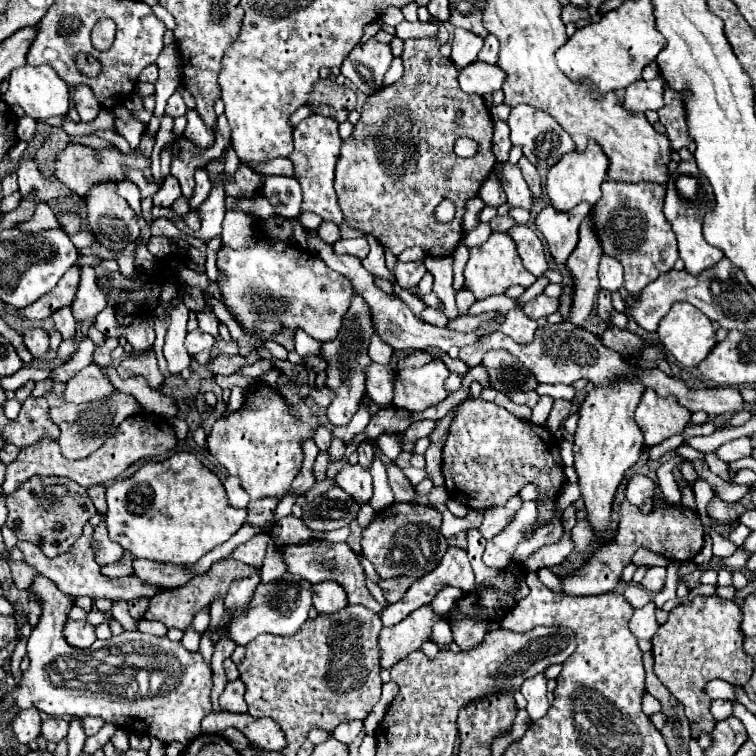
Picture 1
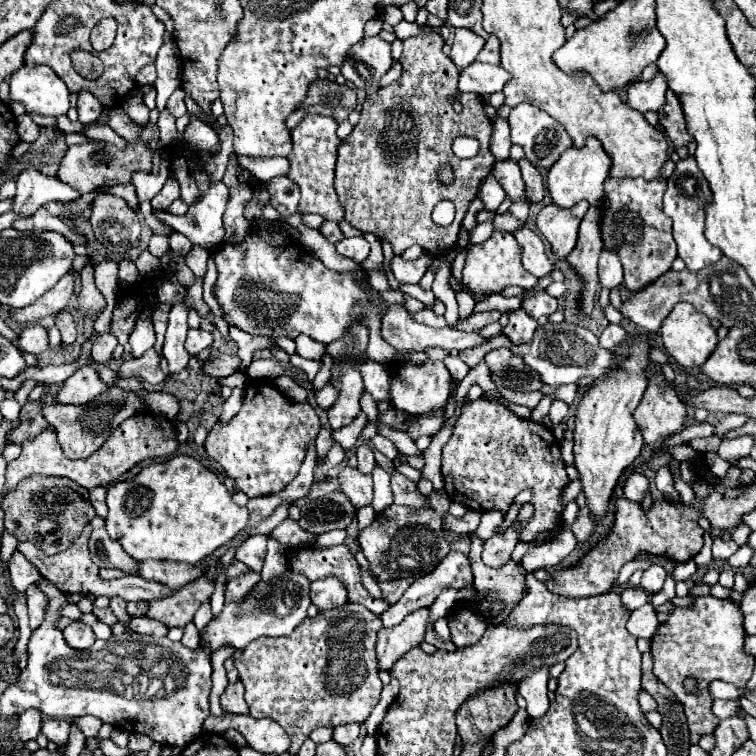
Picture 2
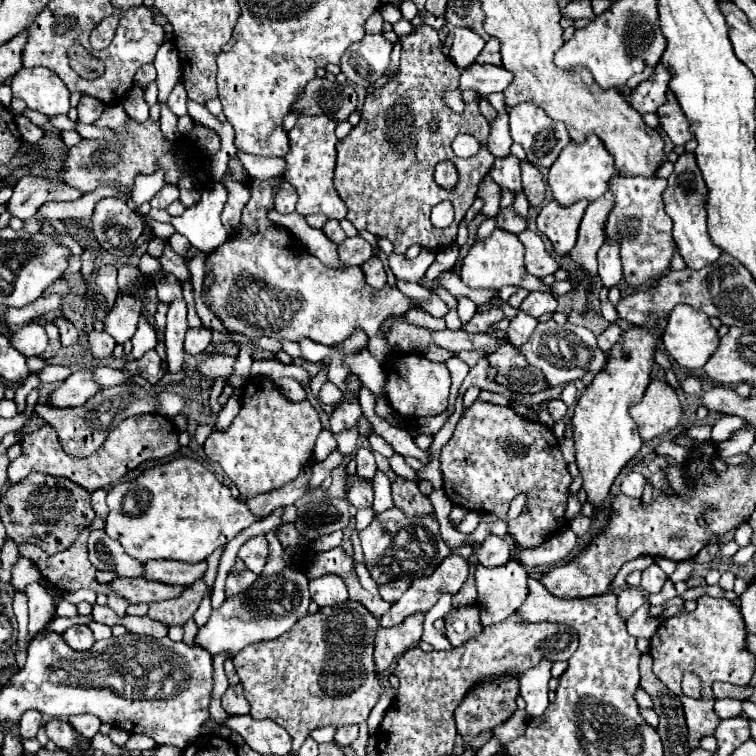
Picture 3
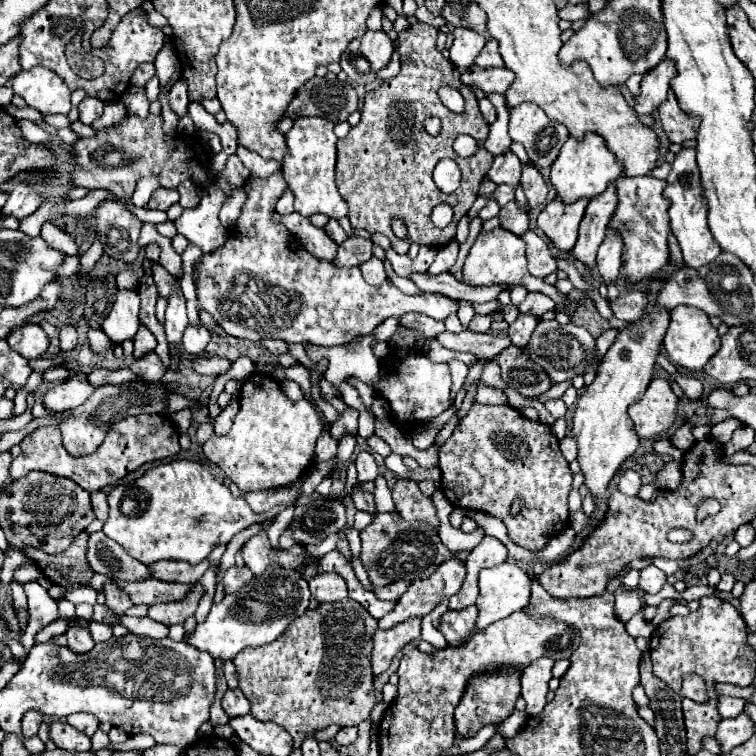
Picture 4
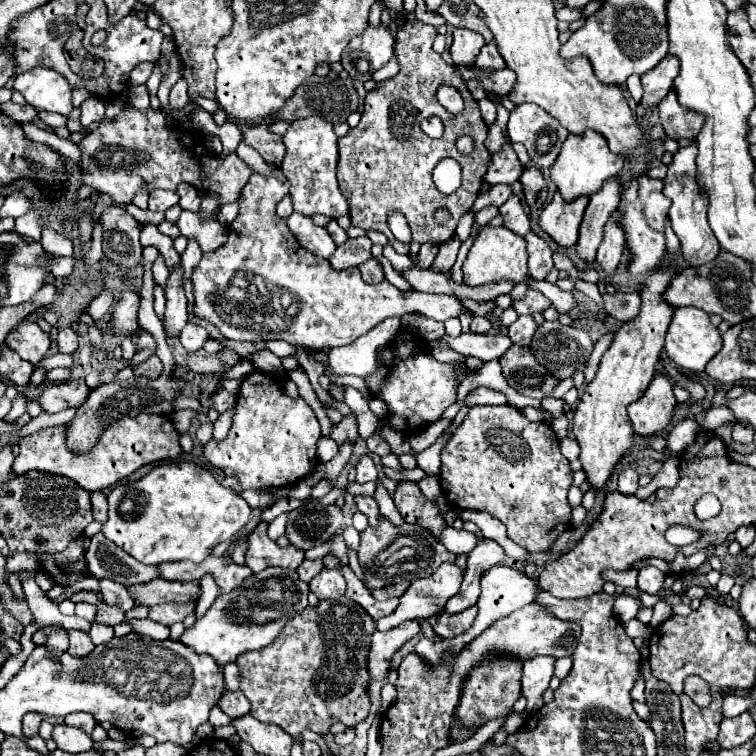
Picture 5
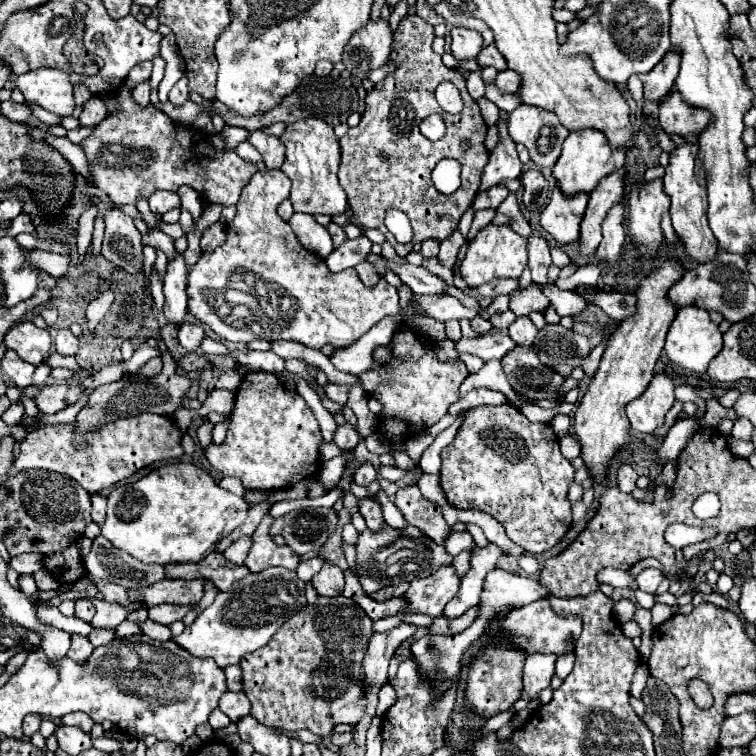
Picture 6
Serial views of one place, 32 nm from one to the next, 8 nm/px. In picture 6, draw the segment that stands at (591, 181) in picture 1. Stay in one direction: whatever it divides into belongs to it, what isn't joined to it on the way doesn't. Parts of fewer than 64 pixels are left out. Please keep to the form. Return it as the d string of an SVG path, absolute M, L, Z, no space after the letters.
M598 130L572 132L562 144L562 154L552 168L552 176L556 178L564 196L568 196L568 198L574 194L580 194L580 192L590 194L592 188L596 188L596 184L600 184L600 180L604 176L608 176L608 172L616 172L616 168L624 166L624 158L626 158L626 152L610 150L608 140L604 138L602 132L598 132Z

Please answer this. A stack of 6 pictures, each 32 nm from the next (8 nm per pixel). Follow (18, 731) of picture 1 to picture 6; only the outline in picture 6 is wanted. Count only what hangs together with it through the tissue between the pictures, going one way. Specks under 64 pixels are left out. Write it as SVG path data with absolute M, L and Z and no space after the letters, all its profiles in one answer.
M28 714L28 716L24 716L24 736L32 736L34 732L38 732L40 722L42 722L40 714Z

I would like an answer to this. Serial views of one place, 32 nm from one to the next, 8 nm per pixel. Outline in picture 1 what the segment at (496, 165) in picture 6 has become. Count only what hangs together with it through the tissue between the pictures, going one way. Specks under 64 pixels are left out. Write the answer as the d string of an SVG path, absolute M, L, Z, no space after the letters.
M508 162L496 164L496 168L502 168L502 186L504 186L508 204L512 208L520 206L520 208L528 208L530 210L532 204L534 204L534 196L532 196L528 184L524 182L524 178L520 174L520 168L512 166Z

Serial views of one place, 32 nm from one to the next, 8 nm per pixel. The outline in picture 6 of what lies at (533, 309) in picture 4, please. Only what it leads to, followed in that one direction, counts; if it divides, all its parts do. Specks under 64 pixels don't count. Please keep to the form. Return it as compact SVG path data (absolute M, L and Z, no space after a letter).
M530 284L520 294L510 296L510 308L516 316L524 316L530 312L544 312L544 308L550 306L550 300L540 292L536 284Z

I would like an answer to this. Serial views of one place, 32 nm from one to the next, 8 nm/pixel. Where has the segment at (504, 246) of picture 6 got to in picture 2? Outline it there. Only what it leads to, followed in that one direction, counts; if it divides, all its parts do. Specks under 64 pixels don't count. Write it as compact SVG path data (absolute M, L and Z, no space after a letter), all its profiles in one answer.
M494 232L484 244L476 244L468 248L468 258L466 258L466 266L464 266L464 286L468 290L472 290L474 294L480 296L488 296L488 294L500 294L506 286L522 286L524 290L530 290L536 286L538 278L532 276L530 272L524 272L522 260L520 260L520 246L518 242L512 238L512 234L502 234L502 232Z

